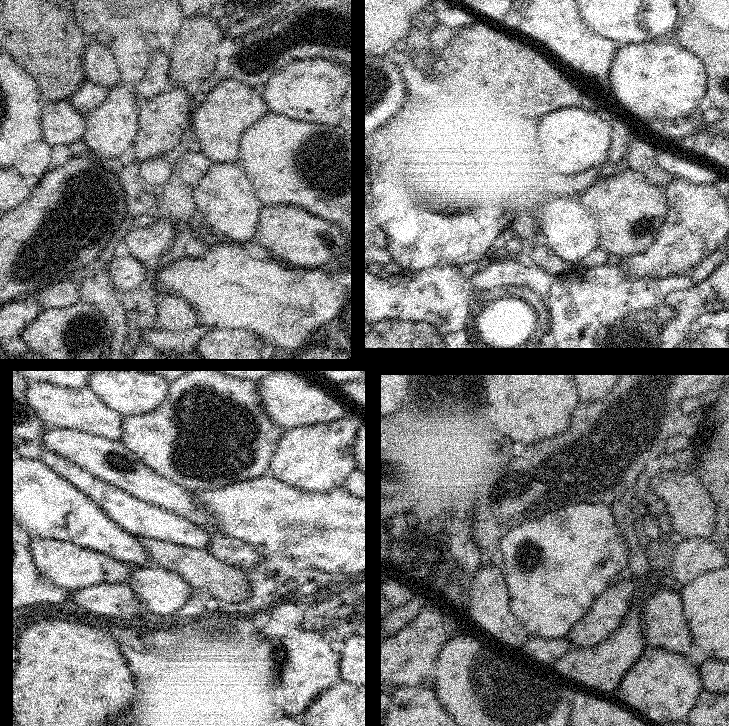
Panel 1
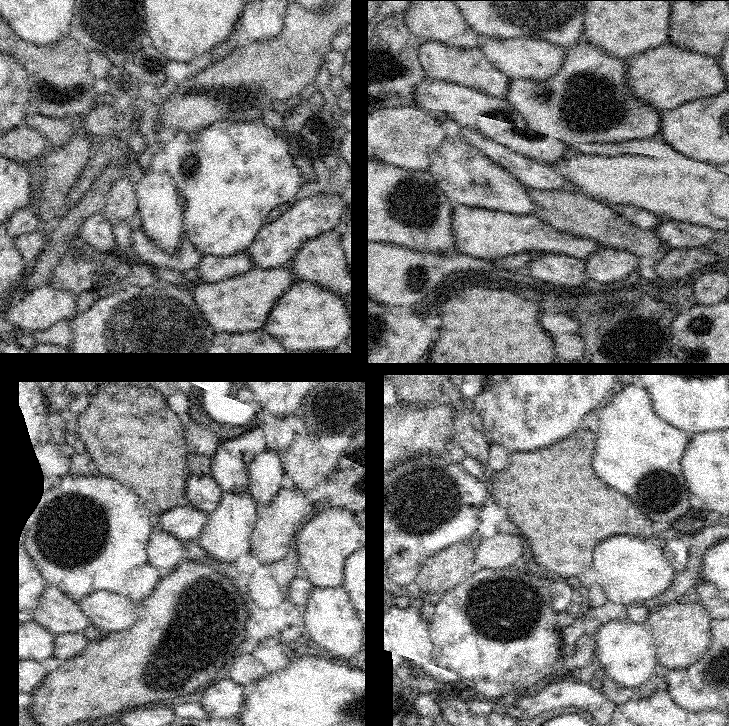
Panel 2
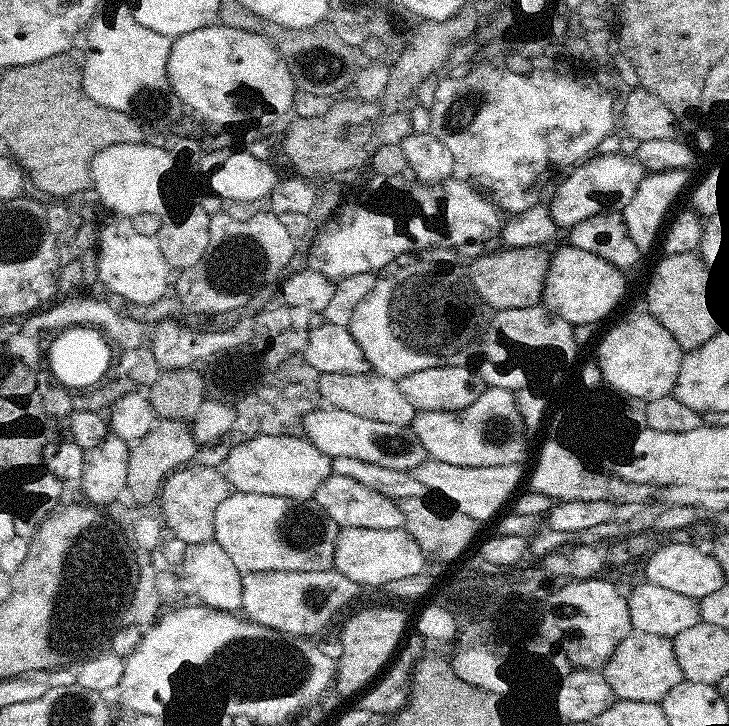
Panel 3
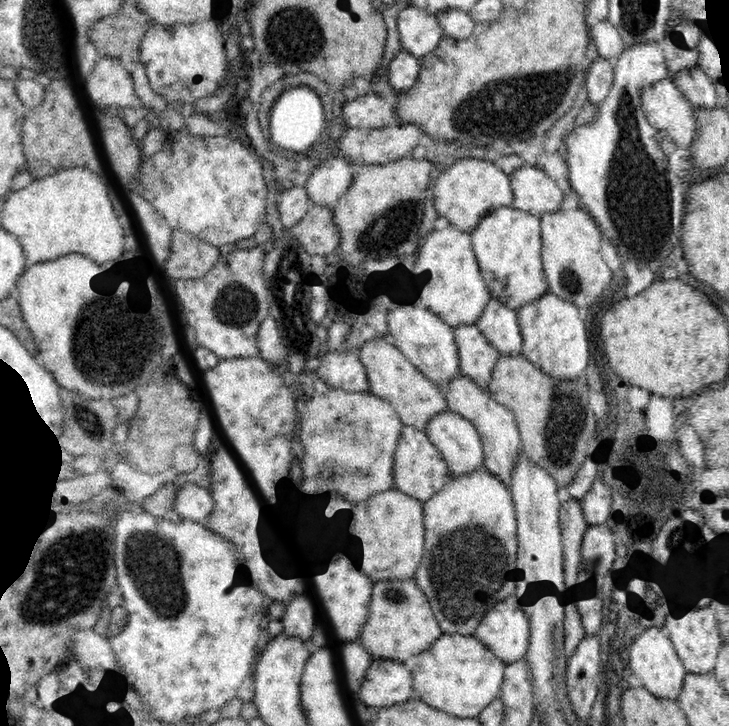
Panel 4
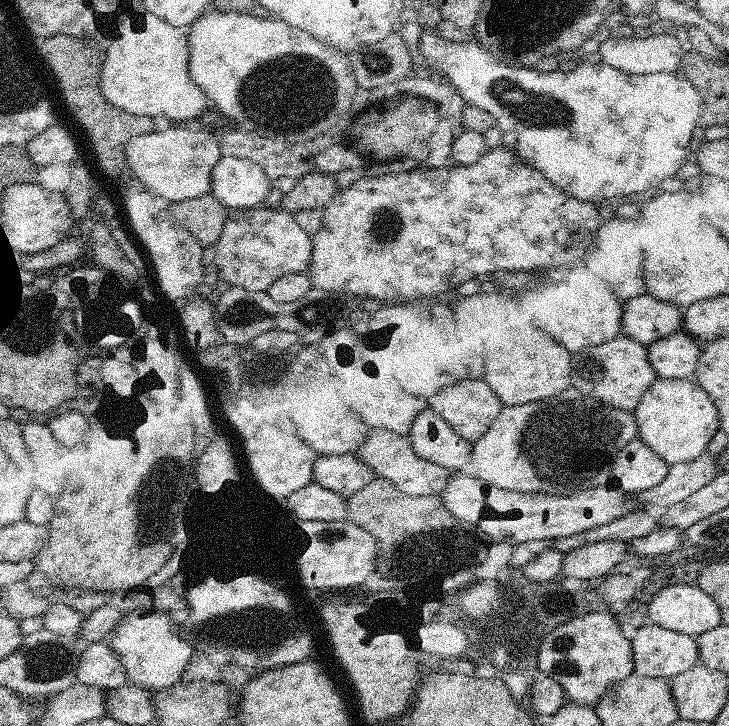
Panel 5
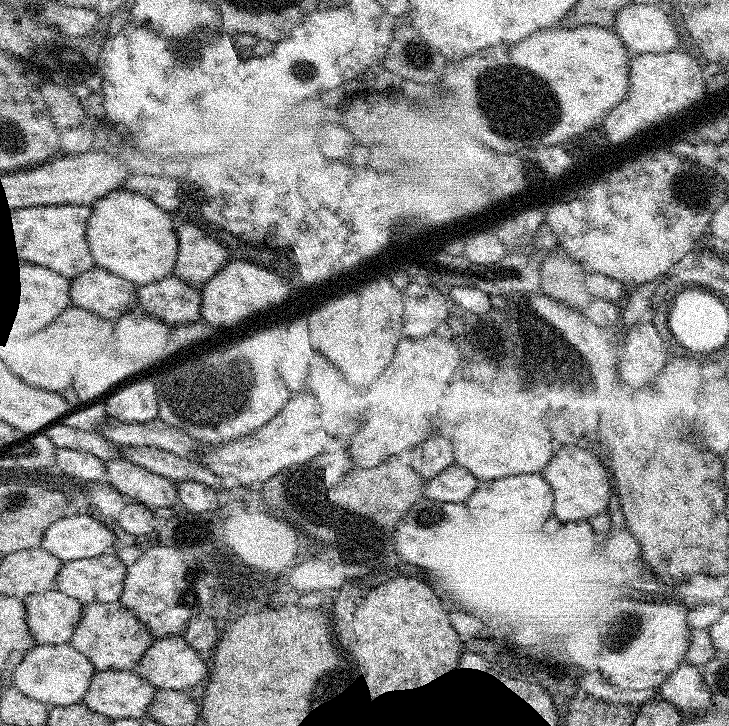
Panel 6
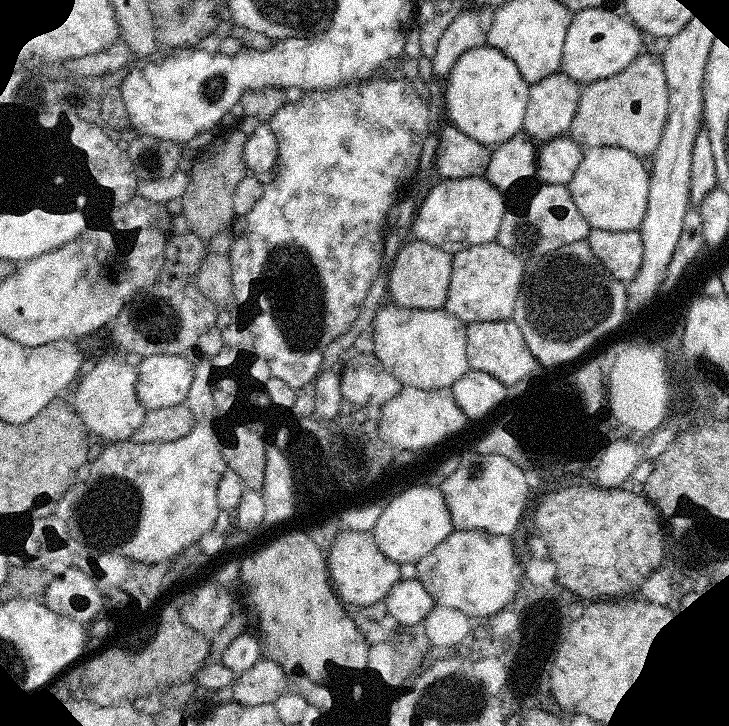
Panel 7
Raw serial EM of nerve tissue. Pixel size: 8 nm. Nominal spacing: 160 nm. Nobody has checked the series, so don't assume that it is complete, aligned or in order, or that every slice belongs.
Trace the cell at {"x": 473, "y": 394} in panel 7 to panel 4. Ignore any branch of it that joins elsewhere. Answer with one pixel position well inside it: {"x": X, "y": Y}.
{"x": 457, "y": 440}

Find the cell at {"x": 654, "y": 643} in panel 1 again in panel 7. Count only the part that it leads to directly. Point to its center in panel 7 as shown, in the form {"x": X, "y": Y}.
{"x": 460, "y": 155}

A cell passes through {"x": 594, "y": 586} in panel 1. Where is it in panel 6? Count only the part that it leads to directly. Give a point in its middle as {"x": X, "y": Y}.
{"x": 154, "y": 102}

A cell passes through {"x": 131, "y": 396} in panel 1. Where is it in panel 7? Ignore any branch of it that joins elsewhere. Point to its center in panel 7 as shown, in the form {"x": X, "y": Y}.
{"x": 499, "y": 347}

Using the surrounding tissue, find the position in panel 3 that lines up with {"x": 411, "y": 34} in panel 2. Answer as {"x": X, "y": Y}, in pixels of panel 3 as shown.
{"x": 318, "y": 367}

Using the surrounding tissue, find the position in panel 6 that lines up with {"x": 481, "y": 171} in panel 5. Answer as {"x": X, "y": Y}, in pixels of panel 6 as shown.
{"x": 319, "y": 171}

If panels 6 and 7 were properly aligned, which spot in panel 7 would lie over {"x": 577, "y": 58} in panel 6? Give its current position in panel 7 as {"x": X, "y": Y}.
{"x": 43, "y": 283}

